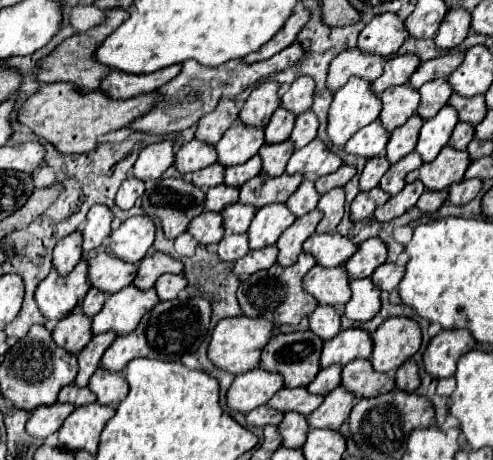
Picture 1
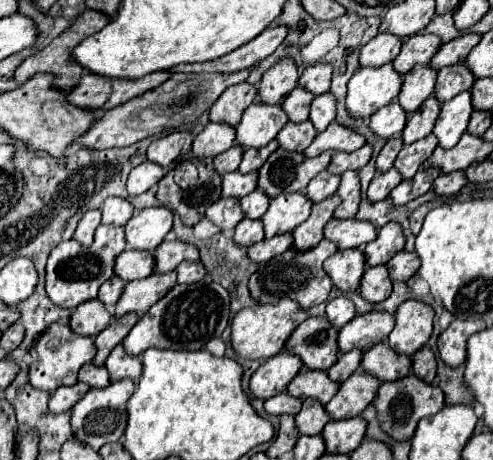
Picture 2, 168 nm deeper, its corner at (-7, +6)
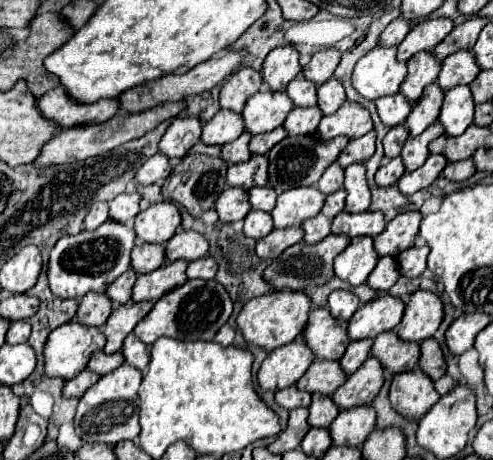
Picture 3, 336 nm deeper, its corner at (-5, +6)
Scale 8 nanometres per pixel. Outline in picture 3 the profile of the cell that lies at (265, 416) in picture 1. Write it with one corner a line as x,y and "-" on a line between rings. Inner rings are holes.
289,386
289,388
283,388
283,390
277,390
275,392
275,402
281,408
287,408
287,410
307,408
309,406
309,400
311,400
311,394
309,392
303,392
303,390
297,390
295,386

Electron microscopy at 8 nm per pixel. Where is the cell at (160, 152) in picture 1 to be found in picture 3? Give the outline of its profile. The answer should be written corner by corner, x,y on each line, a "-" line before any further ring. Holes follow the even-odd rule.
175,118
163,134
157,150
167,158
183,158
201,136
201,122
197,118

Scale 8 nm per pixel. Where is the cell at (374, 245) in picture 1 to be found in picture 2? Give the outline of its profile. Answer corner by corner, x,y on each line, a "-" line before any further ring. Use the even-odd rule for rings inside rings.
389,222
381,228
377,240
369,242
365,246
365,256
367,256
367,266
377,266
377,264
387,264
397,252
405,248
405,234
399,222

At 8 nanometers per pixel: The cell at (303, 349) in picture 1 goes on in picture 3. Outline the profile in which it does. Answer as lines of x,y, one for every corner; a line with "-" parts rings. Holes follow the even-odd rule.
315,308
309,314
303,340
317,360
339,360
349,344
347,322
331,318
327,308

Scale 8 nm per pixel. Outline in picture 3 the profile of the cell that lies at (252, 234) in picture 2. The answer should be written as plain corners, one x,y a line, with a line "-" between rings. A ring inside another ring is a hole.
251,210
245,216
245,226
243,226
243,234
249,238
265,238
269,232
273,230
273,222
271,222
271,214
269,212
261,212
261,210

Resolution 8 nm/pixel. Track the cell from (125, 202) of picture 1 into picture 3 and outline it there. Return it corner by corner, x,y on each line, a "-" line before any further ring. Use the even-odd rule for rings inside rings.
155,154
137,170
135,180
141,186
149,186
149,184
155,184
155,182
163,182
169,176
169,172
171,172
169,160
161,154

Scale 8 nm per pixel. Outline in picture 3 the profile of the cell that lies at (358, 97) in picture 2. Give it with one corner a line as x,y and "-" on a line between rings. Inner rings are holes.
375,46
355,66
351,82
363,98
381,98
397,94
407,76
407,66
395,60
397,48

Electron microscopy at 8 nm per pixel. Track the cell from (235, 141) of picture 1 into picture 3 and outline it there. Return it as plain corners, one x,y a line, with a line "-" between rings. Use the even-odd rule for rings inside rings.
263,86
247,100
241,116
245,122
245,130
251,136
257,136
281,126
291,110
293,102
285,96
285,92
271,92

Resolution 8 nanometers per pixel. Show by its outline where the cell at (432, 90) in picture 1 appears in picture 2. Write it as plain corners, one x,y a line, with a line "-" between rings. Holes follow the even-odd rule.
455,64
455,66
447,66
443,70
439,70
437,74
437,84
435,84
435,92
433,96
439,102
447,102
451,100
455,94
469,90
471,84
475,82
473,72
467,68
467,64

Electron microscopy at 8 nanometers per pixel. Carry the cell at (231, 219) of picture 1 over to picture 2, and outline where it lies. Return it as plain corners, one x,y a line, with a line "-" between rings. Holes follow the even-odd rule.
255,190
241,198
241,208
247,218
261,218
269,208
269,196
263,196
263,192

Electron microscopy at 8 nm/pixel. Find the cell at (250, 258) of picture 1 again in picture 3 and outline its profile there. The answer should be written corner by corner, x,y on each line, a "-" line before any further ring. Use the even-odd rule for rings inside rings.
291,226
291,228
283,228
283,230
271,230
265,238
257,240
257,256
263,260
277,258
283,250
301,242
301,236
303,236
303,232
299,226

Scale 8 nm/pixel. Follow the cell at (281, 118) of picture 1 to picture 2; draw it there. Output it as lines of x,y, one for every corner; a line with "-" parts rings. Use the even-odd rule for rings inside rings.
295,88
283,102
283,110
287,112
289,120
293,122
303,122
309,118
309,106
311,106
313,94
307,92
305,88

